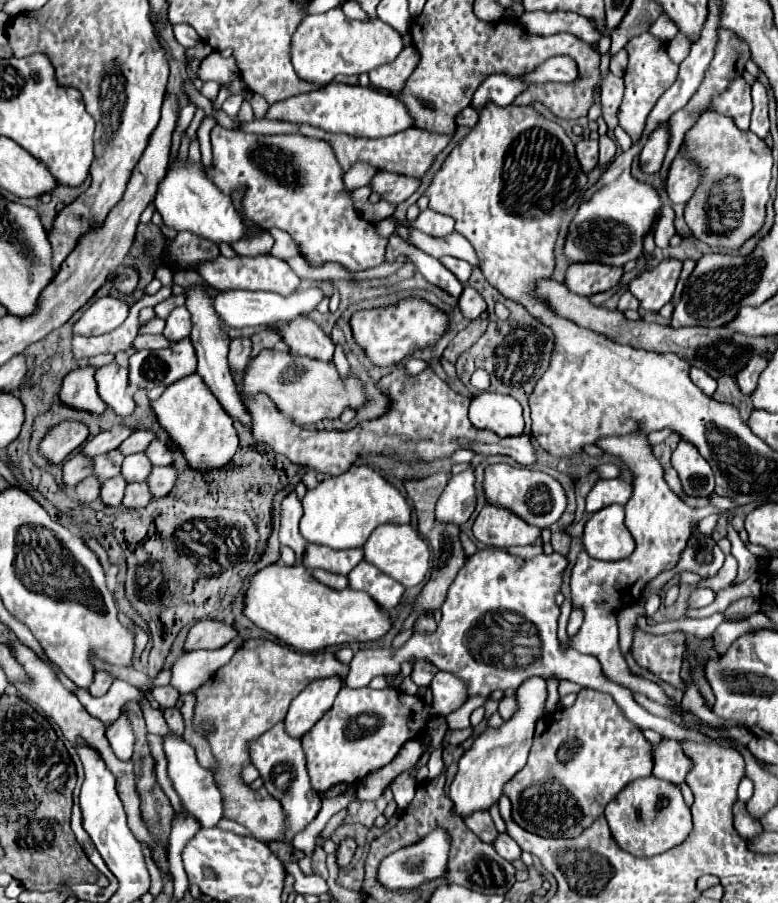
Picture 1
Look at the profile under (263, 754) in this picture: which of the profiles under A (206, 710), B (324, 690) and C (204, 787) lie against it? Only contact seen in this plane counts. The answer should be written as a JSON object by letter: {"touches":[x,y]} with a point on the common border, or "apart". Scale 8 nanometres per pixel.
{"A":{"touches":[282,809]},"B":{"touches":[288,733]},"C":"apart"}

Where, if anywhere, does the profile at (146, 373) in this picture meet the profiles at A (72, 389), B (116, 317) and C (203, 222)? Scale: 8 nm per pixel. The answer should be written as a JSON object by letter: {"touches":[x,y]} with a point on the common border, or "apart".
{"A":"apart","B":"apart","C":"apart"}

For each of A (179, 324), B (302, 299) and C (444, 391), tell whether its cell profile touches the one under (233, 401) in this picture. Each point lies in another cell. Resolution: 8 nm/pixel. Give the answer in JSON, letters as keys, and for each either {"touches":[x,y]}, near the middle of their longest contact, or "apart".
{"A":{"touches":[191,318]},"B":{"touches":[219,317]},"C":{"touches":[246,408]}}

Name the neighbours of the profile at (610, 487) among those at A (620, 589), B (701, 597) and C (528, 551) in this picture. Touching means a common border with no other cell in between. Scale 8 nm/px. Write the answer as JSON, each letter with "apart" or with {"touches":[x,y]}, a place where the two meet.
{"A":{"touches":[630,494]},"B":"apart","C":"apart"}

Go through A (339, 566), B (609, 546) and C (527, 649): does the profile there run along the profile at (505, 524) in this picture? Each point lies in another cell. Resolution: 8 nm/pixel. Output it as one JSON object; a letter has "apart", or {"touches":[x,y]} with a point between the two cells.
{"A":"apart","B":"apart","C":{"touches":[496,547]}}

